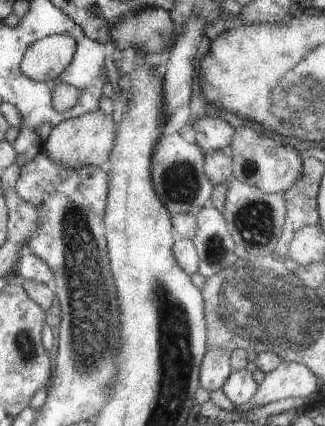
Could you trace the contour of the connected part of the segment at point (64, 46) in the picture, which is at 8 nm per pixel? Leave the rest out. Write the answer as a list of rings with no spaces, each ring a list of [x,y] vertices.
[[[70,34],[49,35],[27,47],[19,63],[19,72],[32,81],[54,80],[68,66],[75,52]]]

